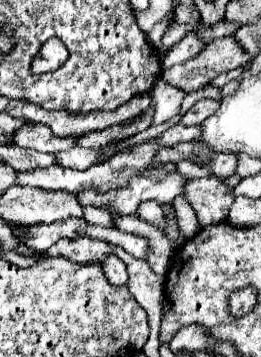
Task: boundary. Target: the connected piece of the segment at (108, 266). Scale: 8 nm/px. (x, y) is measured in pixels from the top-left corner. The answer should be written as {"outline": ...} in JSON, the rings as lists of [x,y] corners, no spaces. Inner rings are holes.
{"outline":[[[111,254],[103,260],[101,266],[103,266],[103,272],[111,284],[117,284],[117,286],[127,284],[127,268],[125,268],[125,262],[121,258]]]}

